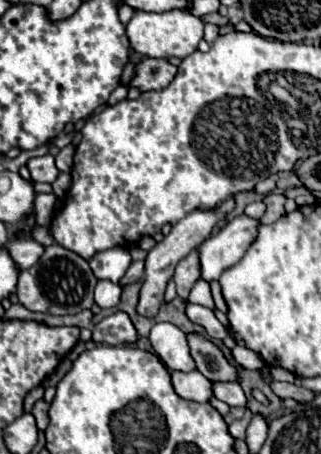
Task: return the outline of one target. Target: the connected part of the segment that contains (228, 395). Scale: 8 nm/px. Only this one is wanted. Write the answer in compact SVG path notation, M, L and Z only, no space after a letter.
M211 382L211 384L213 384L215 398L219 398L221 402L229 406L245 406L247 398L239 384L229 384L229 382Z

